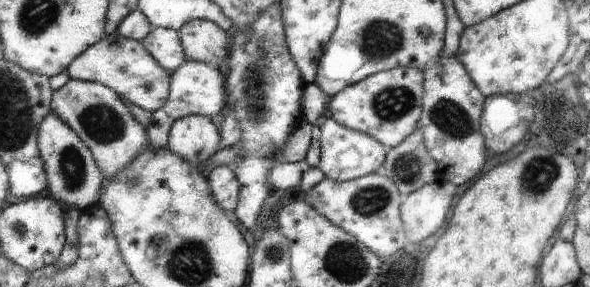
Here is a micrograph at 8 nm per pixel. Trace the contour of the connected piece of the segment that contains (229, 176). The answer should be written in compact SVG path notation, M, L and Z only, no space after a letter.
M218 166L208 170L206 174L208 182L210 182L210 190L214 194L214 198L218 200L218 204L224 210L236 210L238 208L238 198L240 198L240 180L234 168L230 166Z

